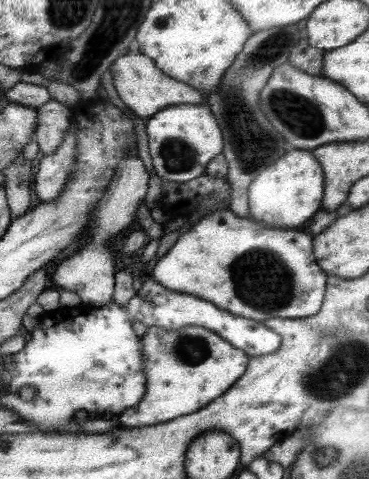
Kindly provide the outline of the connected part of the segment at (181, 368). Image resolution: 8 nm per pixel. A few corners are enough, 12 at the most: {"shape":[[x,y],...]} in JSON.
{"shape":[[148,325],[148,382],[122,426],[196,413],[250,358],[213,330]]}

